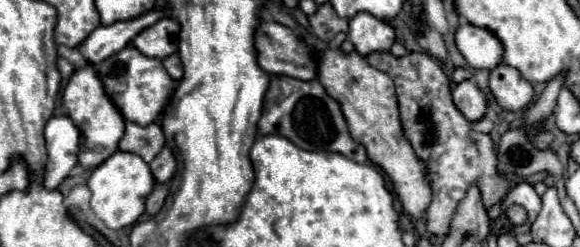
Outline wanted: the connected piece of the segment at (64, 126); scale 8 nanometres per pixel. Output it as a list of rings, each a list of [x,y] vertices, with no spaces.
[[[55,116],[45,126],[49,160],[45,166],[45,188],[57,188],[77,166],[81,132],[69,116]]]

